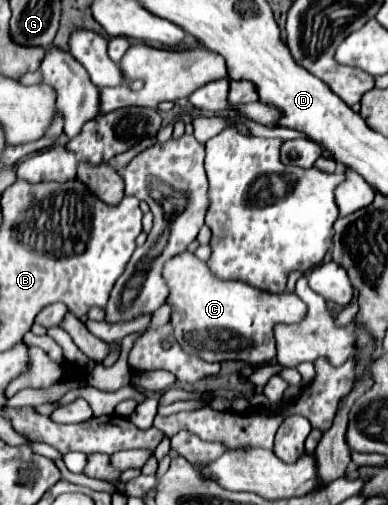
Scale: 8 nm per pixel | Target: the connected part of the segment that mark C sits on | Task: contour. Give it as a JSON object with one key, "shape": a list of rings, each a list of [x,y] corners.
{"shape":[[[185,251],[175,255],[165,263],[163,277],[167,279],[167,285],[171,289],[167,301],[171,303],[171,323],[175,327],[175,339],[187,353],[195,353],[203,357],[205,361],[243,361],[247,365],[265,365],[275,359],[275,337],[273,329],[279,323],[299,323],[303,321],[303,315],[307,315],[307,305],[295,297],[295,293],[267,293],[257,287],[251,287],[243,281],[227,281],[221,277],[215,277],[207,269],[203,261],[199,261],[193,253]]]}

